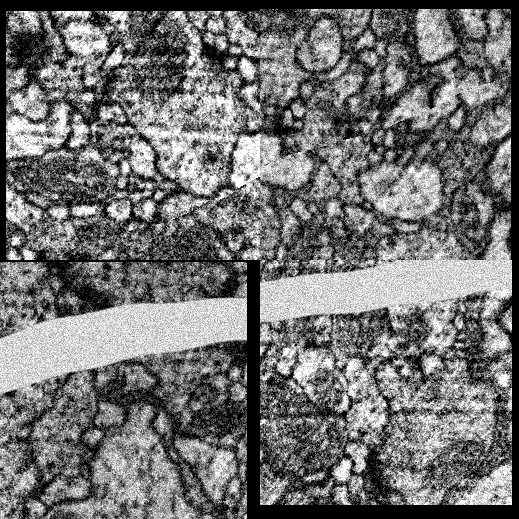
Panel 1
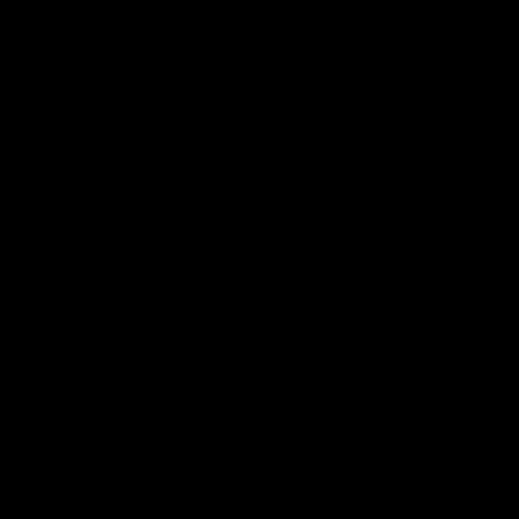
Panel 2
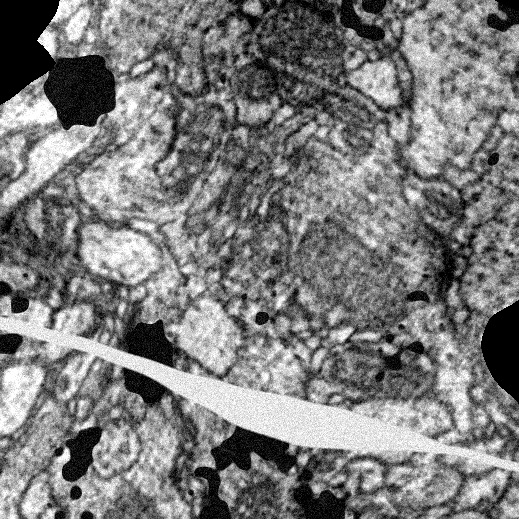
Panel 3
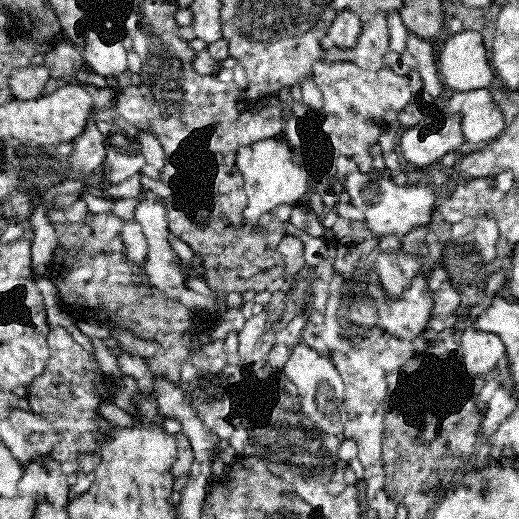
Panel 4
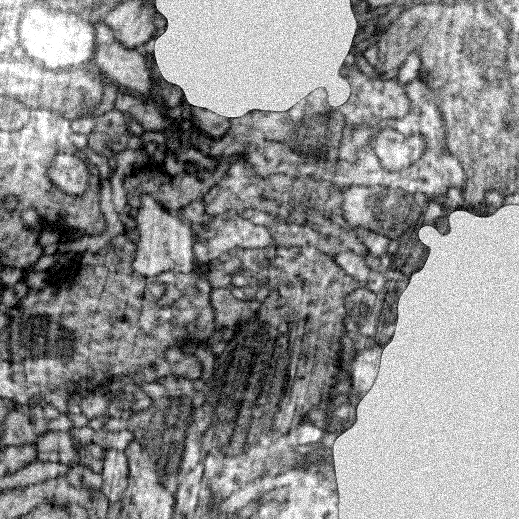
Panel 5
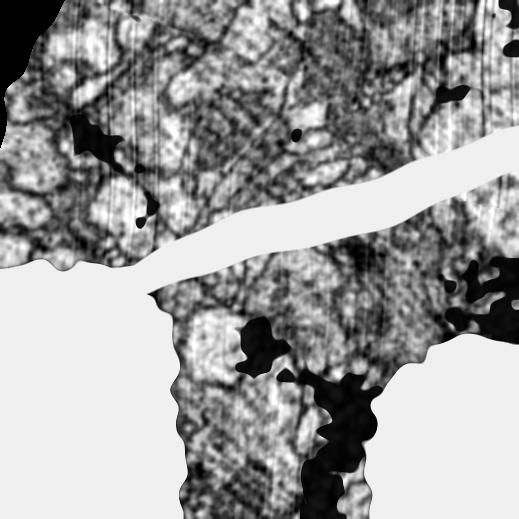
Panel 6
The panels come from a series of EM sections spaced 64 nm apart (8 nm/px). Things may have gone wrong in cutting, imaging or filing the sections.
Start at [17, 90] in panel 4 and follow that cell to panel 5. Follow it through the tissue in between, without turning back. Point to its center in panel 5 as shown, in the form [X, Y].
[116, 475]

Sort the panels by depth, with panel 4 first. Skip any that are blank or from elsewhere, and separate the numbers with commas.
4, 6, 1, 3, 5

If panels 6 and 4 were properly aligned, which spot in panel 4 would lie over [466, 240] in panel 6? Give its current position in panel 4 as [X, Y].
[148, 409]

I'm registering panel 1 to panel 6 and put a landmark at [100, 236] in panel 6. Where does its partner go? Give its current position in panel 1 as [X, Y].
[411, 158]

